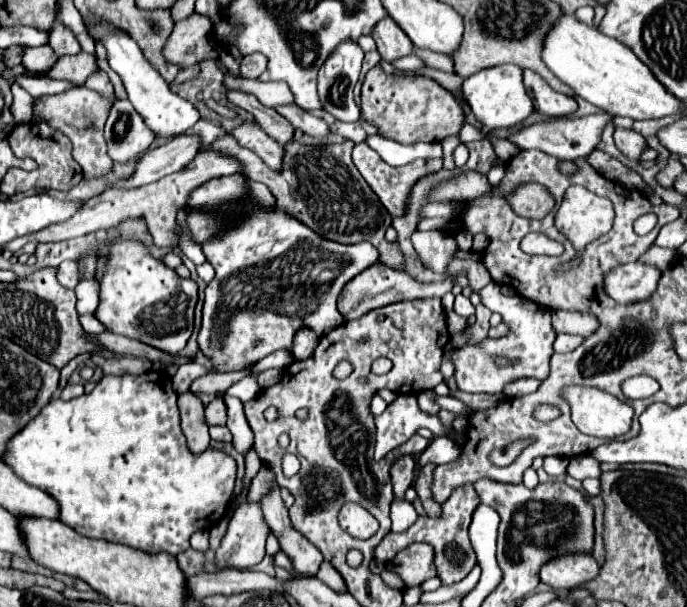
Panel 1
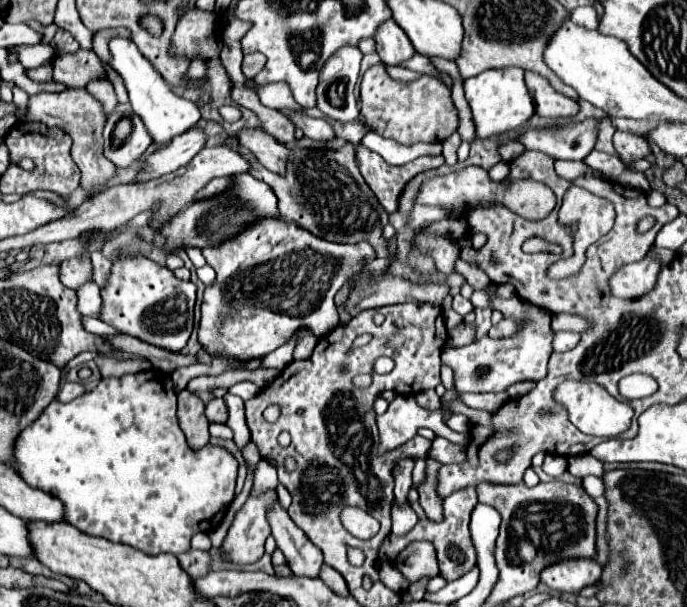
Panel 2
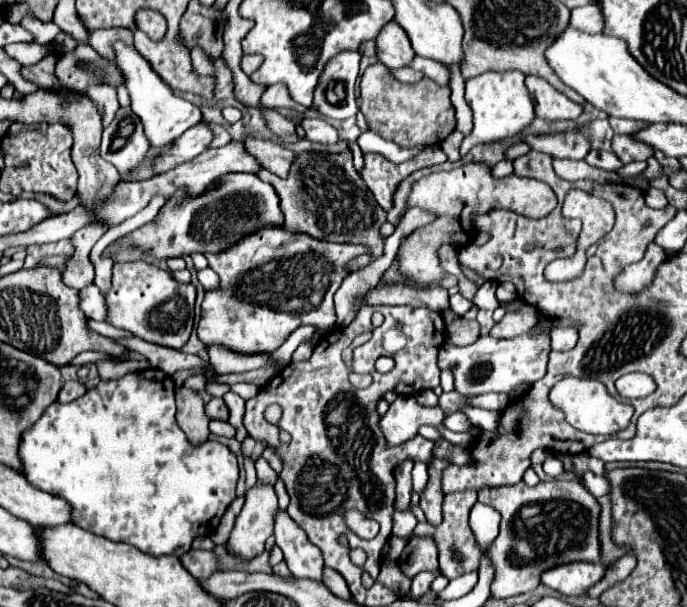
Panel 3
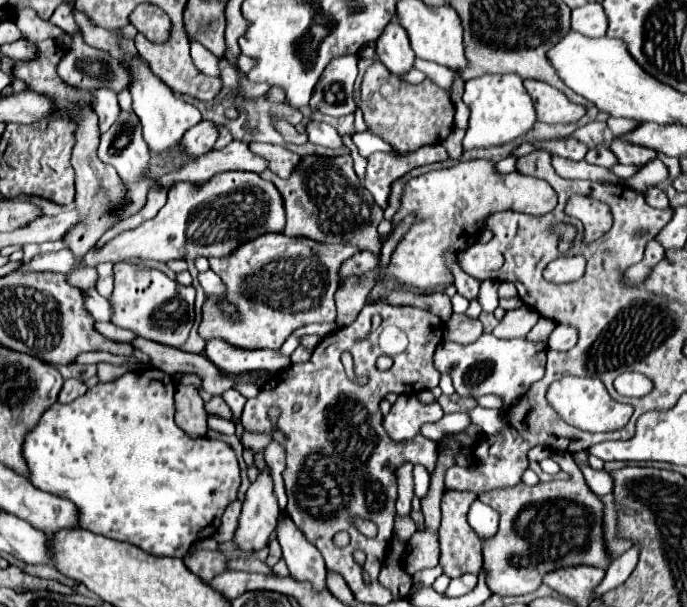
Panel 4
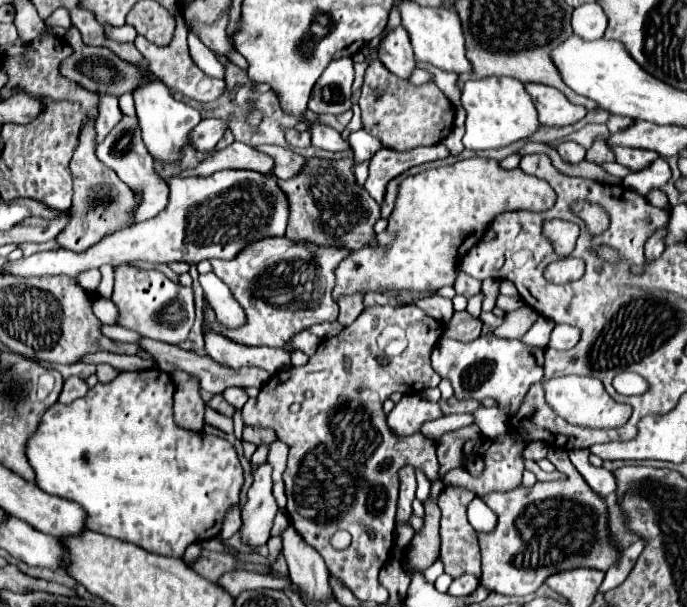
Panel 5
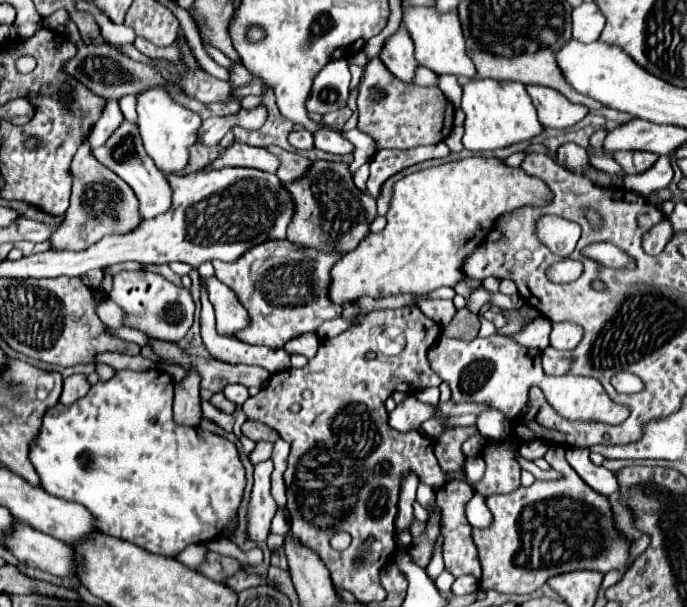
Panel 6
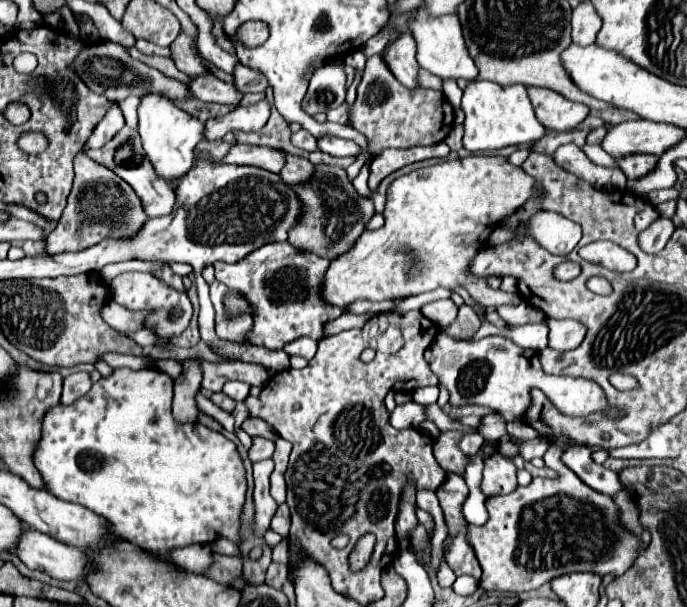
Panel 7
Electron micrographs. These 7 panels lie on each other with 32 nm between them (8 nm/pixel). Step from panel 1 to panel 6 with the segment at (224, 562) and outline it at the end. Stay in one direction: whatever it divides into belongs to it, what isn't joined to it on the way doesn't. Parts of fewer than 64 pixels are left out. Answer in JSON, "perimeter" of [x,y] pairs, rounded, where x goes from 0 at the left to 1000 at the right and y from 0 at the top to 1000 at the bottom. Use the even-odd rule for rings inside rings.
{"perimeter":[[[384,758],[370,768],[370,804],[364,814],[364,867],[361,883],[367,890],[384,893],[393,876],[393,860],[405,840],[393,814],[393,781],[399,774],[396,758]]]}

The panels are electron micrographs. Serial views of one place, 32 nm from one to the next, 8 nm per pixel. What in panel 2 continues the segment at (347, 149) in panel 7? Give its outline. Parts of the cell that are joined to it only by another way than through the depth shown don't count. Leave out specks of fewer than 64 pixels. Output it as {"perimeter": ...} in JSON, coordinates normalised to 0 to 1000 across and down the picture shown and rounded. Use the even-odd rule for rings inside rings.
{"perimeter":[[[410,181],[428,204],[431,211],[443,214],[443,224],[463,231],[463,234],[483,234],[489,227],[486,211],[472,198],[472,194],[451,194],[440,185],[425,185],[425,181]]]}

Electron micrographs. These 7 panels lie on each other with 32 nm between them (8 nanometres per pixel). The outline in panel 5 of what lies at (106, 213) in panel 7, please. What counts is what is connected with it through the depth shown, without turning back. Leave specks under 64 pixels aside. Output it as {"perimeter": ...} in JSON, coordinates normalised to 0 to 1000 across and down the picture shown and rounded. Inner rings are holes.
{"perimeter":[[[131,198],[119,217],[116,217],[116,237],[105,257],[102,280],[108,290],[108,326],[105,326],[105,343],[102,343],[102,366],[96,376],[87,382],[82,392],[87,409],[105,412],[105,415],[122,415],[134,402],[146,399],[154,386],[163,379],[183,379],[192,372],[195,362],[195,346],[198,346],[198,326],[195,316],[151,270],[137,254],[137,198]]]}

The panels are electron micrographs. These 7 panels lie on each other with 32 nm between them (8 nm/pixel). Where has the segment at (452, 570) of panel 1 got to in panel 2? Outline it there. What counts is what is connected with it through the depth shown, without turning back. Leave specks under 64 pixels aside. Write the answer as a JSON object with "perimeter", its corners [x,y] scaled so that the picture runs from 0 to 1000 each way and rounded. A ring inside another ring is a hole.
{"perimeter":[[[675,804],[675,807],[658,811],[655,817],[646,820],[646,853],[643,853],[643,860],[635,863],[635,860],[626,860],[626,857],[611,857],[591,883],[574,886],[574,880],[568,880],[559,890],[559,896],[553,900],[553,923],[574,923],[582,913],[582,906],[588,906],[600,890],[626,890],[635,900],[635,909],[638,909],[638,929],[640,929],[640,949],[643,952],[649,952],[655,959],[655,956],[664,956],[672,946],[684,942],[693,932],[693,923],[696,923],[690,893],[687,893],[687,883],[684,883],[684,870],[681,870],[684,843],[693,834],[693,827],[696,827],[696,820],[693,820],[690,804]]]}

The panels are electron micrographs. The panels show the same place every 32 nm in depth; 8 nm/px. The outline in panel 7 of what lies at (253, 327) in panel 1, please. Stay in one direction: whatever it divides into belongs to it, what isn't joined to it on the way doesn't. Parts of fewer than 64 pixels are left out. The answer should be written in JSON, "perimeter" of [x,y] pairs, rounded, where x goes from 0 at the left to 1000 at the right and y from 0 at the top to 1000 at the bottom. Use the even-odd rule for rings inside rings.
{"perimeter":[[[413,399],[387,402],[344,435],[311,435],[311,445],[317,465],[364,494],[370,507],[367,563],[393,577],[410,577],[419,563],[440,554],[466,560],[472,550],[472,530],[498,517],[495,507],[477,507],[466,494],[466,455],[477,435],[477,425],[454,422],[451,415],[431,415],[431,409]]]}

